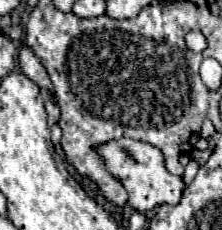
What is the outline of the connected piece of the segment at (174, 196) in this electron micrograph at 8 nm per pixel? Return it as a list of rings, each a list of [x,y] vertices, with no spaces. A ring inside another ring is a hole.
[[[117,138],[117,140],[95,146],[95,152],[103,158],[103,164],[107,166],[107,170],[111,170],[111,174],[127,190],[127,194],[129,194],[127,202],[133,210],[147,212],[147,210],[153,210],[155,206],[177,204],[181,200],[185,184],[179,176],[167,172],[163,154],[159,148],[153,148],[147,142],[139,142],[139,140],[131,140],[131,138]]]

